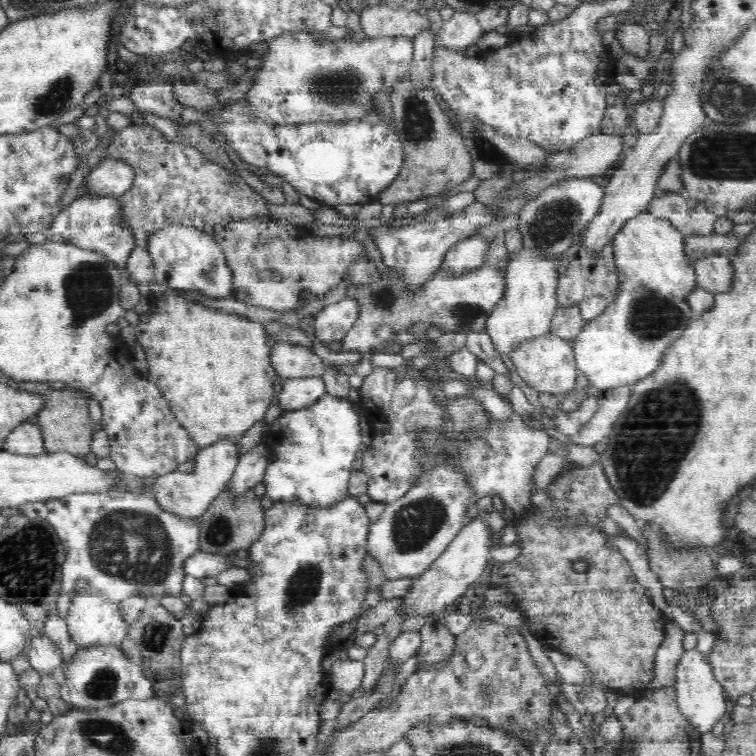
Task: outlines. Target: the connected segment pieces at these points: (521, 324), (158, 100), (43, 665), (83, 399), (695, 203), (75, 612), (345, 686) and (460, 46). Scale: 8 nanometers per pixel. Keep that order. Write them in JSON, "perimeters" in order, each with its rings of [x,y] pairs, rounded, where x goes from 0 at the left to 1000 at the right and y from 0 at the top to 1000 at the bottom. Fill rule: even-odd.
{"perimeters":[[[[694,328],[675,336],[667,360],[671,373],[667,392],[644,417],[642,434],[661,468],[675,470],[687,456],[693,456],[729,437],[729,423],[738,407],[735,380],[737,348],[741,341],[738,339],[735,344],[730,344]]],[[[190,106],[172,120],[171,130],[183,142],[183,148],[198,148],[230,161],[239,155],[245,142],[233,134],[226,118],[226,106]]],[[[54,836],[50,841],[37,847],[40,857],[34,862],[41,882],[54,892],[74,893],[83,878],[82,864],[74,852]]],[[[90,513],[77,517],[66,516],[61,525],[62,532],[57,536],[57,542],[49,546],[49,561],[53,562],[60,598],[95,599],[111,607],[120,597],[123,578],[127,574],[123,567],[126,556],[120,554],[118,548],[118,526]]],[[[899,257],[865,262],[857,270],[856,280],[868,288],[885,291],[907,315],[942,308],[951,290],[927,265],[913,259],[902,262]]],[[[106,778],[94,792],[90,815],[86,821],[95,843],[104,858],[119,858],[122,854],[159,854],[167,844],[168,820],[160,813],[157,802],[140,795],[119,778]]],[[[444,869],[431,899],[446,914],[464,919],[468,914],[478,913],[479,896],[481,894],[481,874],[452,873]]],[[[602,15],[599,21],[585,32],[575,44],[573,58],[593,66],[614,67],[638,49],[640,40],[624,17]]]]}

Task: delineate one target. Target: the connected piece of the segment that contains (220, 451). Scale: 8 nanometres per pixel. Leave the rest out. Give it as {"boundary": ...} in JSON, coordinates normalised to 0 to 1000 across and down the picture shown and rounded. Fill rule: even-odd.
{"boundary":[[[315,582],[286,585],[284,589],[259,598],[258,618],[249,627],[242,623],[229,623],[202,632],[202,653],[206,663],[218,676],[230,677],[233,681],[253,683],[259,687],[261,683],[270,680],[270,676],[279,669],[279,664],[294,655],[298,640],[307,632],[308,623],[315,616],[317,601],[313,590],[317,590]]]}

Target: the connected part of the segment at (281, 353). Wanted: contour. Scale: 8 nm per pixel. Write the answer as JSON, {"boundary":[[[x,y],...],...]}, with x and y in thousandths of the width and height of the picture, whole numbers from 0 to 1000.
{"boundary":[[[366,450],[357,467],[360,485],[376,503],[425,499],[433,489],[429,478],[402,456]]]}

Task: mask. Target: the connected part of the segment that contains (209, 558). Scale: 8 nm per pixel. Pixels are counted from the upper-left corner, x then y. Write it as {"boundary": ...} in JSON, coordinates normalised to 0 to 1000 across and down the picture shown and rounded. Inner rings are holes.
{"boundary":[[[263,729],[247,738],[243,743],[243,759],[259,765],[283,763],[294,754],[310,750],[307,739],[311,734],[282,733],[278,730]]]}

